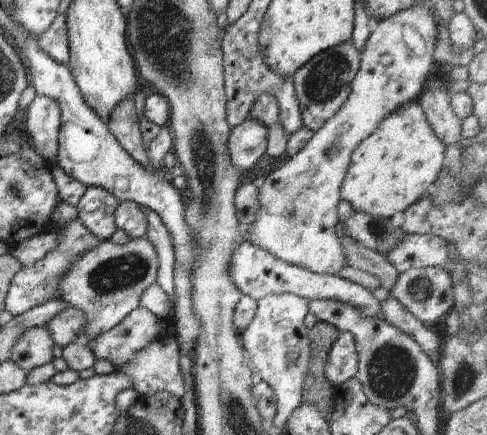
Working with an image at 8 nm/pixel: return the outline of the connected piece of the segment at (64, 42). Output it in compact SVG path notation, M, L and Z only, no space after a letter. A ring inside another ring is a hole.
M58 16L37 40L37 45L53 61L66 65L69 61L69 44L65 16Z

